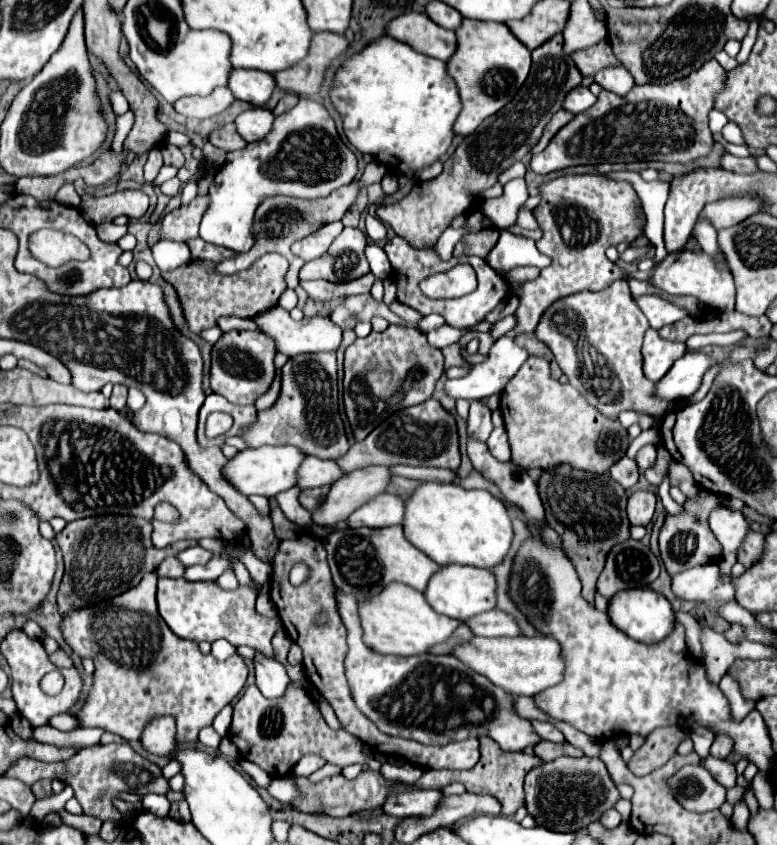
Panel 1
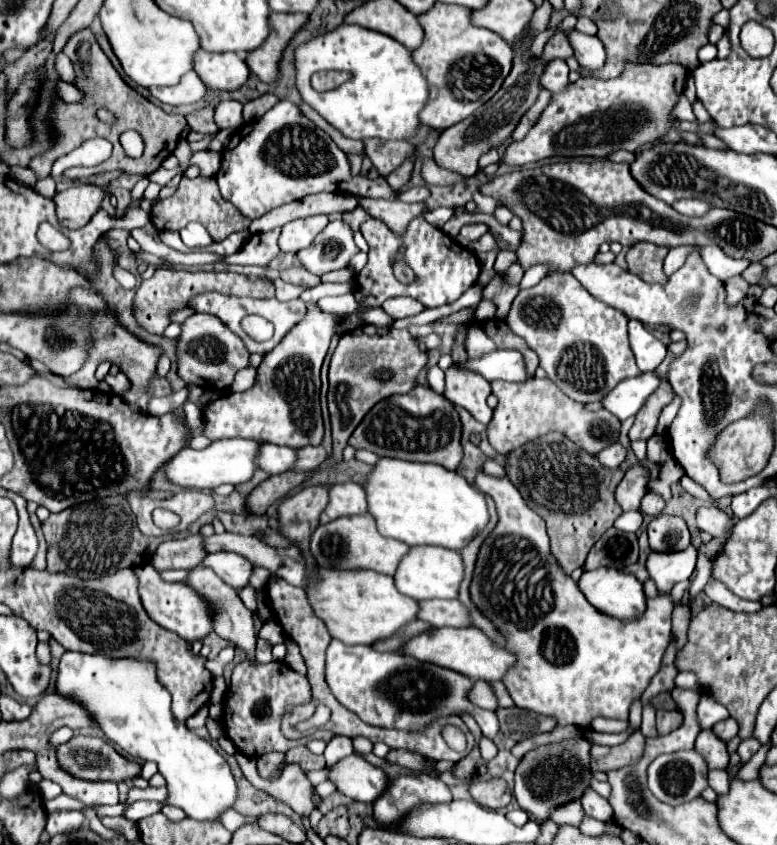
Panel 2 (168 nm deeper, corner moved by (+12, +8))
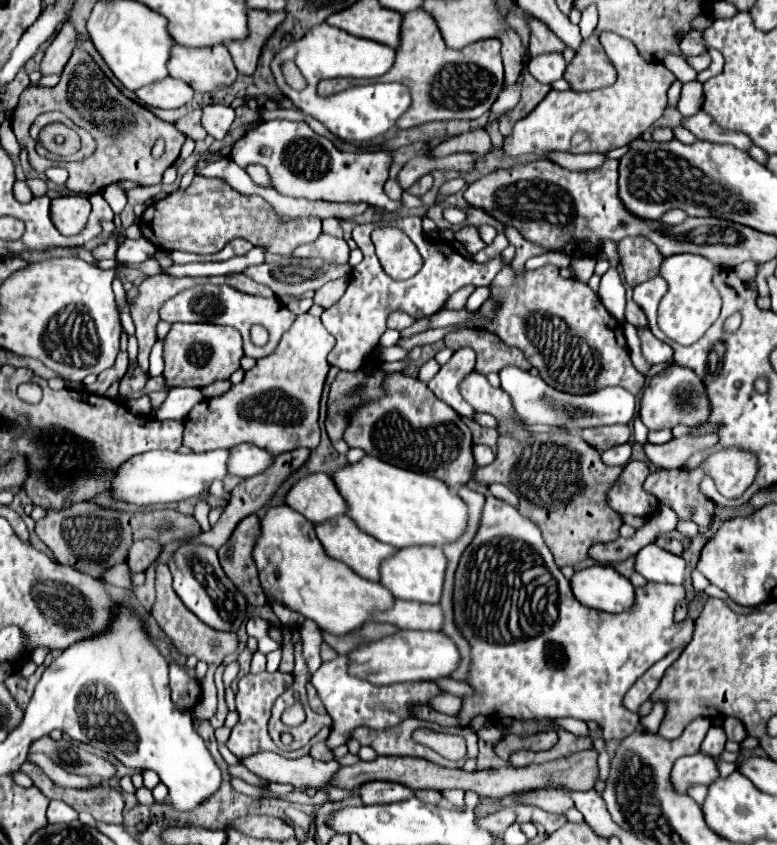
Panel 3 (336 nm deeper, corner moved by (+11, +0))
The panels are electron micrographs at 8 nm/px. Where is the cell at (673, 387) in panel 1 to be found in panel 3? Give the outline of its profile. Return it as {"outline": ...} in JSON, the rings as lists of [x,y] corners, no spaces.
{"outline":[[[506,366],[500,370],[500,384],[512,396],[514,408],[518,416],[526,424],[552,424],[566,428],[570,432],[580,432],[590,426],[606,426],[606,424],[628,424],[636,414],[636,396],[626,392],[620,386],[602,388],[600,392],[588,396],[572,396],[566,392],[558,392],[550,388],[540,376],[532,376],[530,372],[518,366]]]}

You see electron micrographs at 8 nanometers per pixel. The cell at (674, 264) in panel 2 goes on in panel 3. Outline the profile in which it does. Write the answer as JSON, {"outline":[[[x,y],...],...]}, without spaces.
{"outline":[[[674,254],[664,258],[660,276],[668,282],[668,294],[659,304],[657,323],[670,340],[690,346],[700,340],[700,336],[714,324],[722,306],[718,290],[712,286],[716,272],[720,272],[720,266],[698,254]]]}

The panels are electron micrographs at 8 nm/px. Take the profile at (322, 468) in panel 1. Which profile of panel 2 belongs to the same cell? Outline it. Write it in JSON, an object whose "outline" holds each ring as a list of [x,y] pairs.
{"outline":[[[261,442],[259,450],[257,450],[255,462],[257,462],[257,468],[267,472],[269,476],[283,474],[283,472],[287,472],[293,466],[295,450],[287,448],[287,446],[277,446],[277,444]]]}

